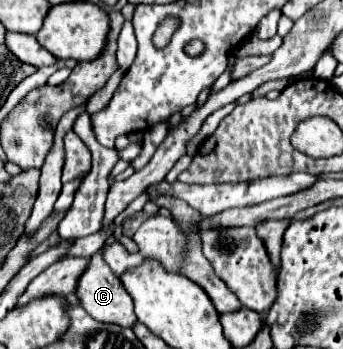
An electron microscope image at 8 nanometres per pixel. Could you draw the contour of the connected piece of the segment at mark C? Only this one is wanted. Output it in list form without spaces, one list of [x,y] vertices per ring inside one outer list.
[[[96,253],[96,255],[90,257],[90,263],[88,263],[86,271],[80,275],[80,279],[76,283],[76,297],[80,301],[80,307],[88,315],[92,315],[96,321],[116,323],[116,325],[124,325],[124,327],[132,327],[132,323],[136,321],[132,297],[128,295],[128,291],[124,291],[124,285],[120,283],[120,279],[102,261],[100,253]]]

